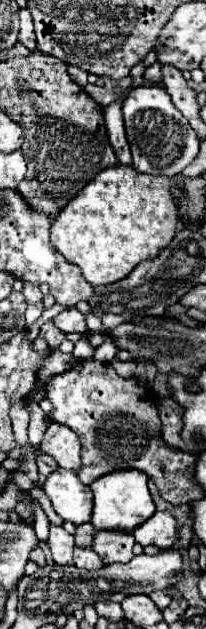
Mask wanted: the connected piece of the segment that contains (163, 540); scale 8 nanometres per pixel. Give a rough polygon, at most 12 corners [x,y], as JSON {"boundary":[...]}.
{"boundary":[[155,513],[133,531],[139,545],[173,547],[177,519]]}

